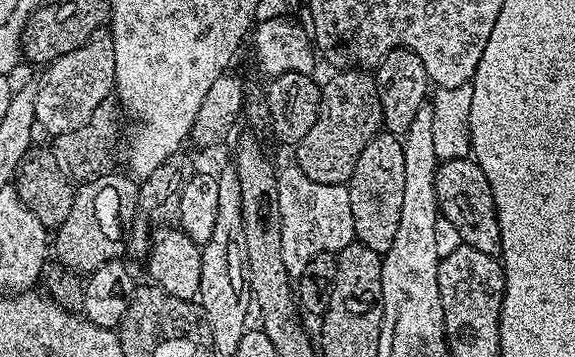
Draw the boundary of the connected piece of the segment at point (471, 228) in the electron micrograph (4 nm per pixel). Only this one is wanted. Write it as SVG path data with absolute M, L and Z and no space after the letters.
M473 157L439 161L436 172L436 200L441 217L445 221L447 218L454 225L455 232L462 237L459 239L465 245L476 248L476 252L501 255L500 224L492 196L492 184L488 184L488 176L484 176L480 164Z

